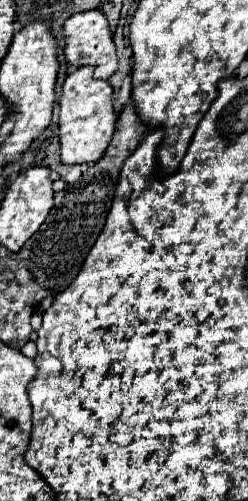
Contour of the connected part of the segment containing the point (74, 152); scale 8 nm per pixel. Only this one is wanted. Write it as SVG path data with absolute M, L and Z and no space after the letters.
M90 65L78 67L72 71L62 87L60 95L60 157L66 165L78 165L78 163L96 163L116 129L116 113L114 113L114 91L108 81L94 79L94 71Z

